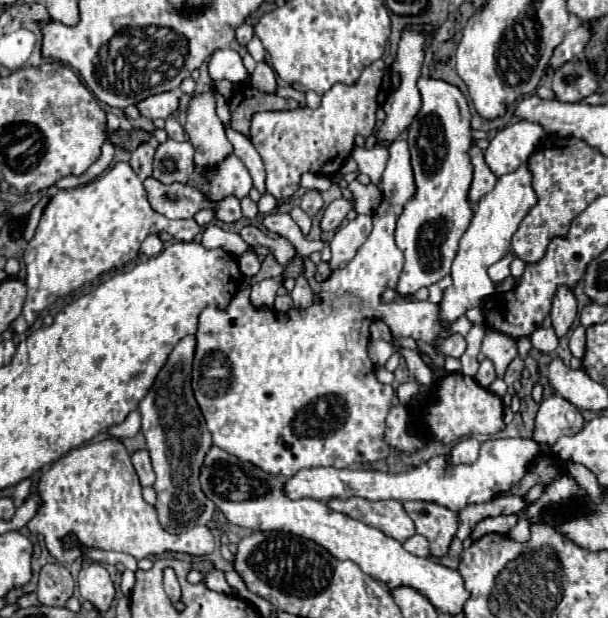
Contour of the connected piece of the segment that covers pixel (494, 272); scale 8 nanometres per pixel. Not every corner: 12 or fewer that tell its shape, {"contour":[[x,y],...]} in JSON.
{"contour":[[514,254],[488,268],[490,280],[500,284],[510,276],[510,262]]}

